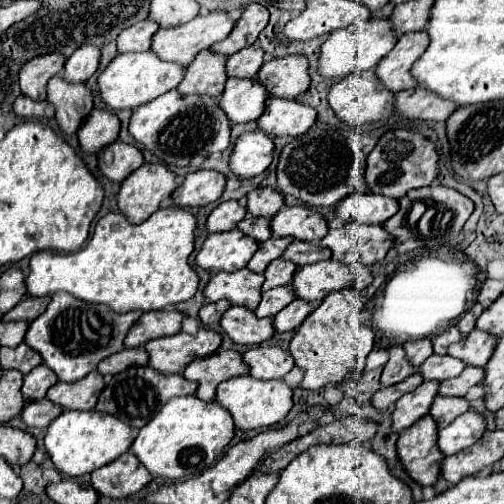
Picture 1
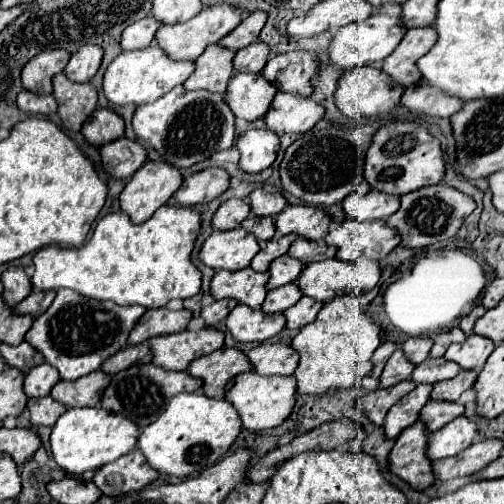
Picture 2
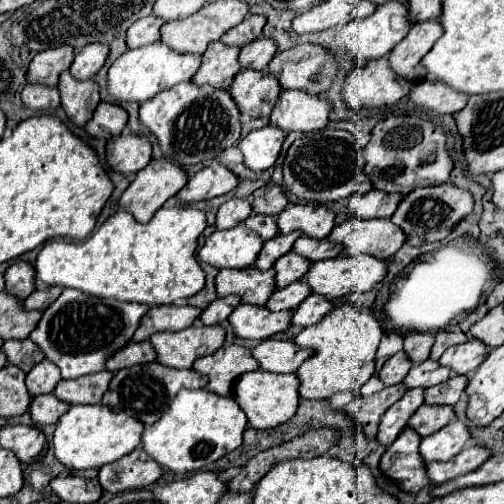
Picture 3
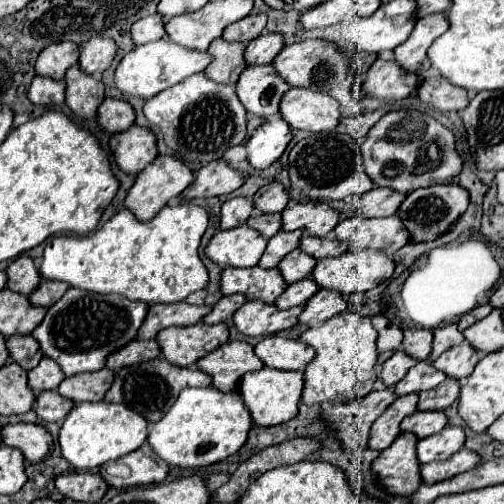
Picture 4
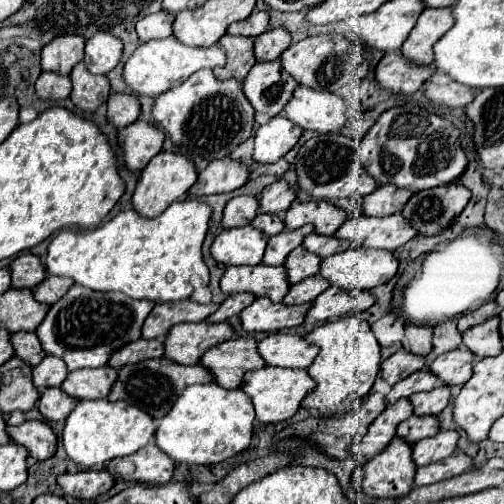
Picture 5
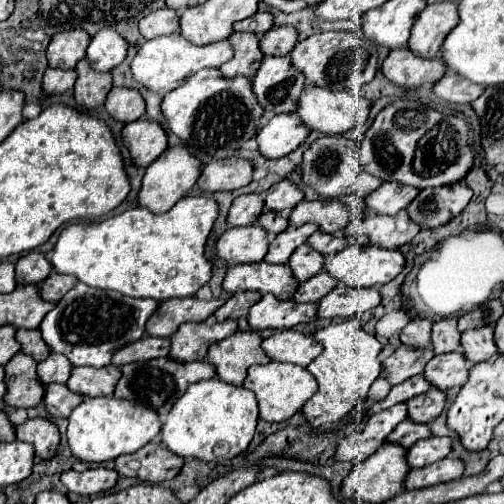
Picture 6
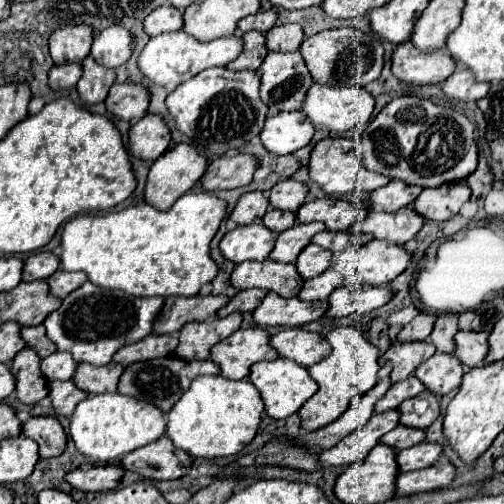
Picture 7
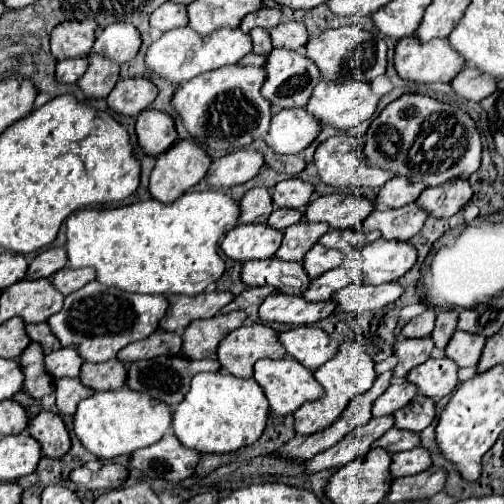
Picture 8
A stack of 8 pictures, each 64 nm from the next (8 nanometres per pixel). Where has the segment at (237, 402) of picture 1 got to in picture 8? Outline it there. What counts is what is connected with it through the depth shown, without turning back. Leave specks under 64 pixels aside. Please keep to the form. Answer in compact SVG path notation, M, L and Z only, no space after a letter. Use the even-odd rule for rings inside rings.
M262 358L254 364L254 380L260 384L260 388L264 390L264 396L268 398L270 404L270 412L276 416L286 416L296 412L306 400L316 400L318 396L322 396L322 386L314 380L312 370L304 368L300 362L292 360L292 358L282 358L282 360L270 360L270 358Z

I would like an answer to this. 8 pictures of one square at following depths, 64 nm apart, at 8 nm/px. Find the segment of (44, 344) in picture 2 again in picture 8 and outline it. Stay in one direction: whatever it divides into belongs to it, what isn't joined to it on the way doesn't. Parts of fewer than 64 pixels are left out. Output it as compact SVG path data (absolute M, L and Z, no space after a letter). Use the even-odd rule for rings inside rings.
M88 282L84 288L68 294L64 298L64 308L48 318L48 326L52 334L60 340L64 348L76 348L82 360L86 362L106 362L116 356L120 348L124 348L130 342L148 338L158 328L158 320L164 316L168 304L166 296L136 296L130 292L124 292L120 288L108 288L98 282Z

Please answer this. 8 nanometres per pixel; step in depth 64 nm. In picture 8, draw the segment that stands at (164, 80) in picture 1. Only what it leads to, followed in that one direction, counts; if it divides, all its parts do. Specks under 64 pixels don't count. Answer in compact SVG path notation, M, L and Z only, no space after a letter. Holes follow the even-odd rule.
M184 26L172 32L164 32L162 38L152 42L152 46L146 50L144 62L156 76L166 78L174 86L178 86L202 72L208 72L226 64L236 64L250 50L252 50L252 42L248 40L248 34L240 32L240 28L236 30L220 28L218 32L212 32L212 36L198 36L188 26Z

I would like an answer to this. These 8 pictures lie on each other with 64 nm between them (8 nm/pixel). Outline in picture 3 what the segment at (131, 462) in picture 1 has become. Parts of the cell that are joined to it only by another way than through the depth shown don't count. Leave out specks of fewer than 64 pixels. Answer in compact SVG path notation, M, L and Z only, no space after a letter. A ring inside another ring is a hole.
M136 448L124 458L108 466L102 466L98 474L98 482L106 492L120 494L126 490L152 486L160 476L162 476L162 468L142 448Z

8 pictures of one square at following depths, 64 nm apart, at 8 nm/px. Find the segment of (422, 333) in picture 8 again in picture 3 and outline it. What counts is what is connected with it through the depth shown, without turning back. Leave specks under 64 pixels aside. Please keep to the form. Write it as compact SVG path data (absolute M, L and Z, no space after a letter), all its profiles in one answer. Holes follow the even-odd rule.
M408 334L404 338L404 352L414 364L420 364L420 362L428 360L432 344L434 344L432 334Z

